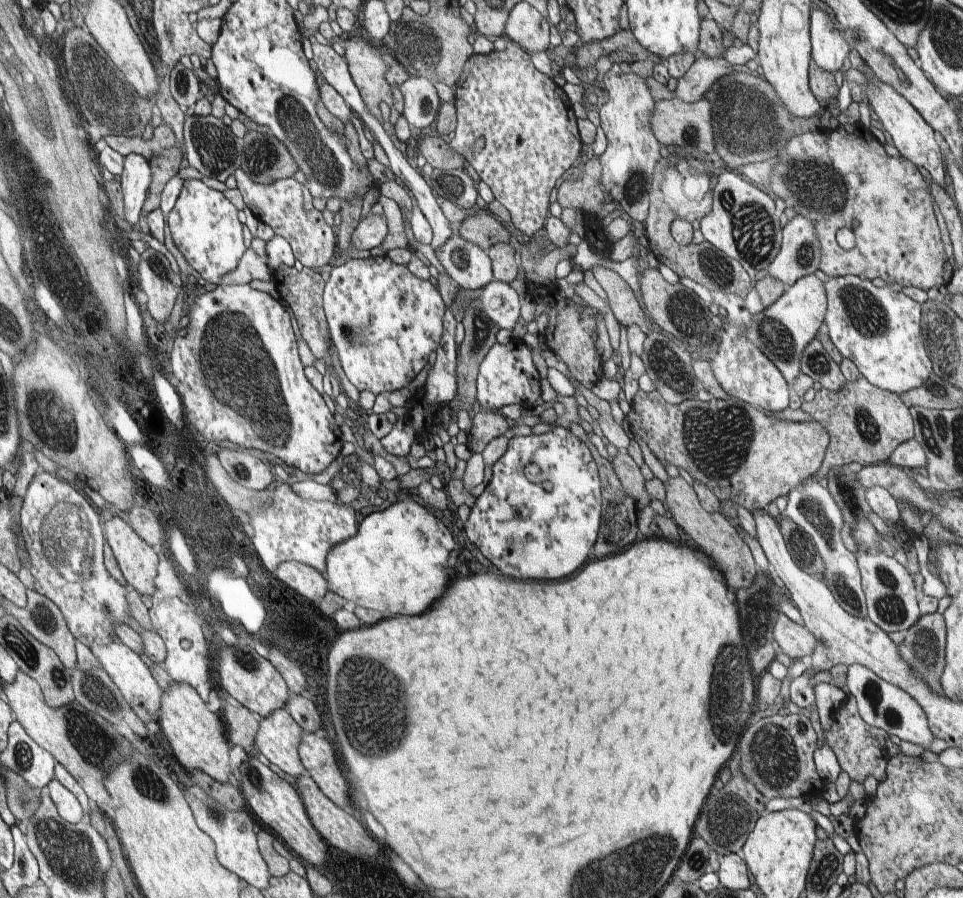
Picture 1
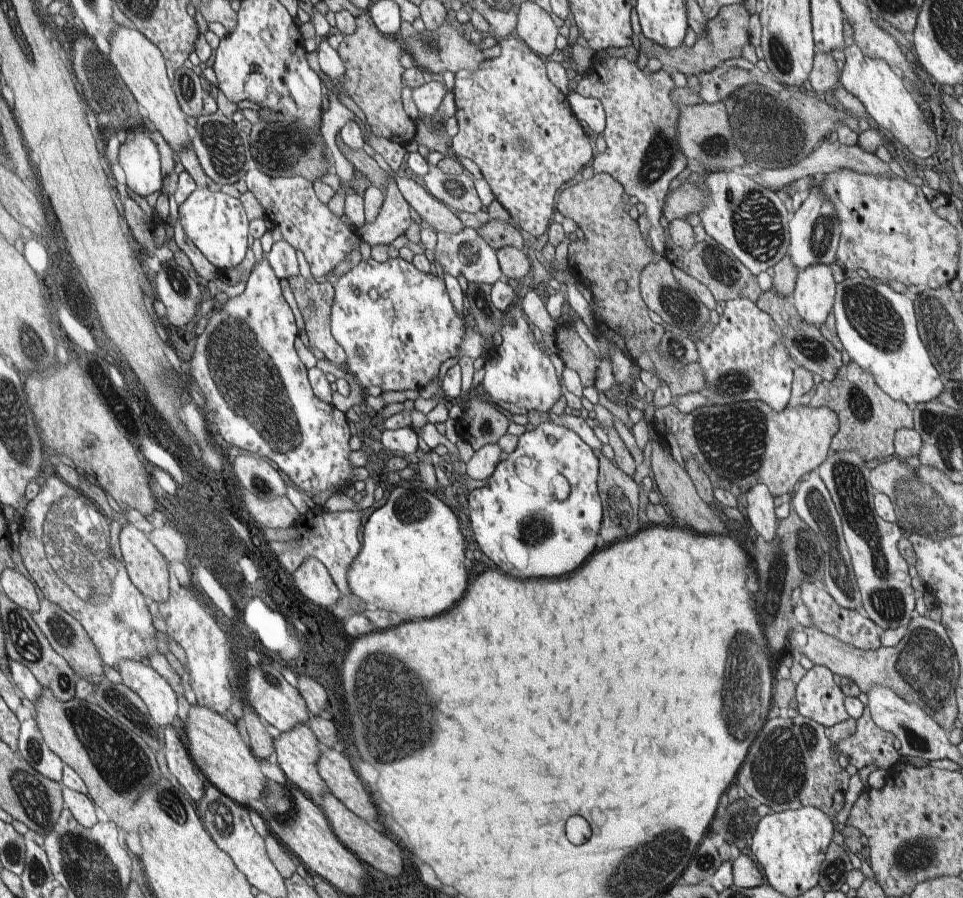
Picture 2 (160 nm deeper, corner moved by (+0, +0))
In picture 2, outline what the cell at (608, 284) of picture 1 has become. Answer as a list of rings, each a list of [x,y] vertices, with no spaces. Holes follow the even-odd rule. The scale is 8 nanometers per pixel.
[[[600,173],[595,174],[591,180],[584,180],[583,178],[575,180],[570,187],[566,187],[566,190],[562,191],[561,197],[558,199],[560,214],[564,217],[572,218],[580,230],[585,230],[584,241],[577,239],[570,241],[568,245],[568,270],[575,279],[591,290],[594,298],[598,300],[599,305],[594,310],[594,316],[600,320],[600,323],[602,323],[602,316],[600,314],[604,312],[604,322],[606,322],[608,328],[606,328],[606,332],[600,332],[600,336],[598,336],[598,340],[600,340],[600,352],[608,354],[610,350],[618,350],[618,352],[622,352],[626,358],[629,358],[636,365],[640,354],[647,352],[659,378],[666,382],[672,391],[678,390],[678,395],[703,392],[705,381],[703,380],[703,372],[698,361],[687,364],[683,370],[679,370],[677,366],[672,366],[665,362],[665,358],[659,351],[659,344],[665,331],[662,326],[657,325],[650,319],[648,315],[649,308],[641,297],[640,289],[618,290],[618,286],[616,285],[618,282],[634,284],[634,280],[630,280],[632,270],[638,268],[638,276],[640,276],[640,271],[654,258],[654,250],[650,244],[648,245],[648,256],[646,256],[646,250],[642,250],[638,254],[638,248],[630,248],[630,238],[626,238],[628,228],[624,224],[636,224],[637,221],[636,218],[632,217],[632,211],[622,199],[622,194],[624,193],[624,187],[620,182],[614,180],[608,173]]]

